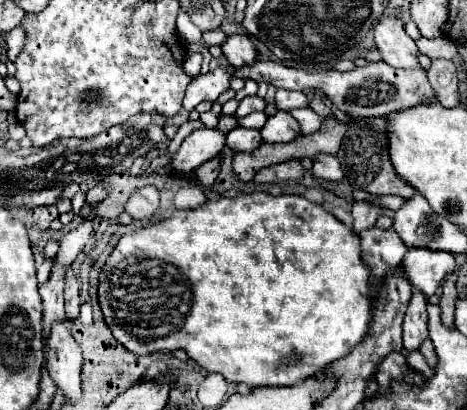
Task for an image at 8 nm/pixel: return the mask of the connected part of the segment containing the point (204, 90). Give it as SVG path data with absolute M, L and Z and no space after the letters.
M223 67L209 71L207 75L193 77L185 91L183 109L193 111L201 101L215 101L223 91L229 89L229 79L231 75Z

